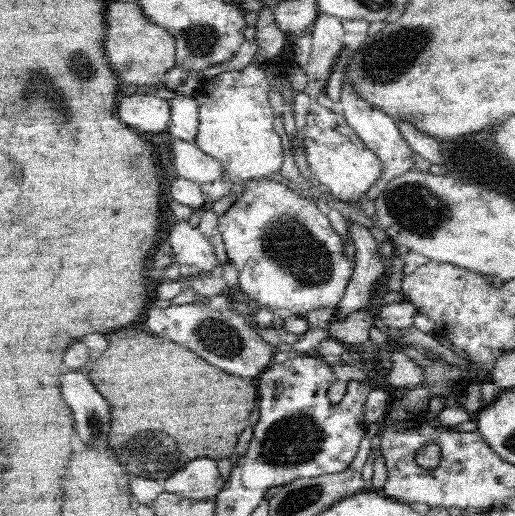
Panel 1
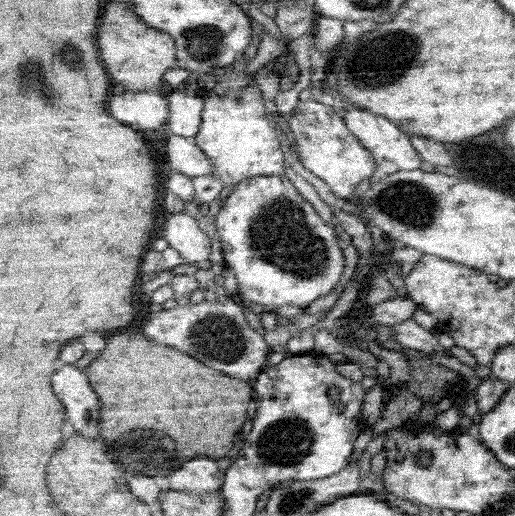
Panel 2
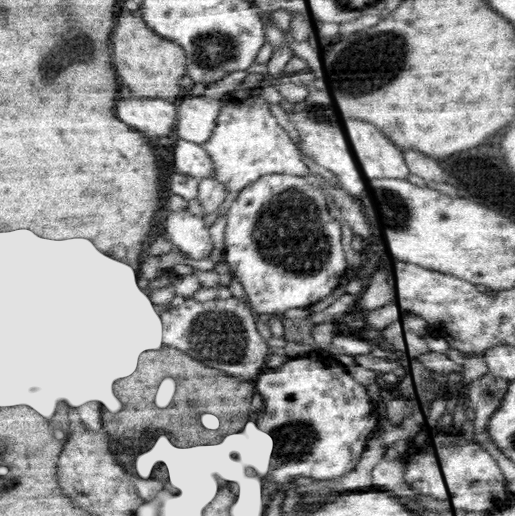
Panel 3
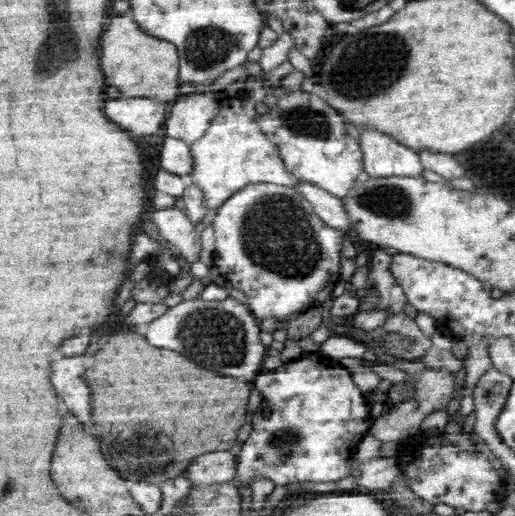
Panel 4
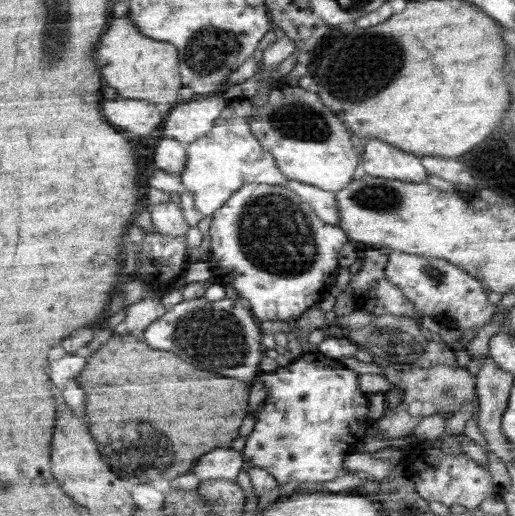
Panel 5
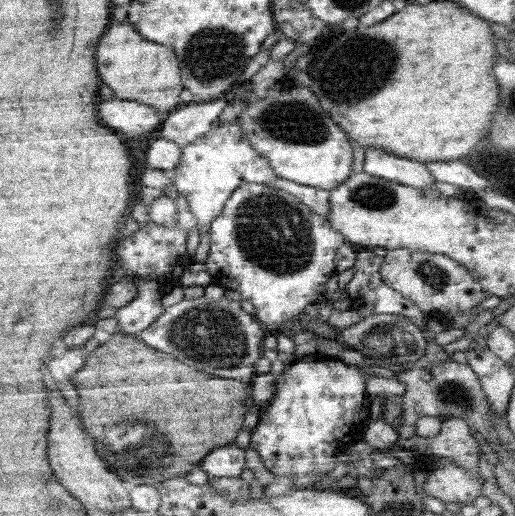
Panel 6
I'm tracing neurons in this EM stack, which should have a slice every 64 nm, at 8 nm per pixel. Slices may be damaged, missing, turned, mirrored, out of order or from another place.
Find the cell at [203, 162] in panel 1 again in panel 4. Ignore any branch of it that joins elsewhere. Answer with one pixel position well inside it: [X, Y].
[177, 157]

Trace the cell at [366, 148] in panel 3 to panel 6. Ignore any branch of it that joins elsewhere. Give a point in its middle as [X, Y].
[410, 173]

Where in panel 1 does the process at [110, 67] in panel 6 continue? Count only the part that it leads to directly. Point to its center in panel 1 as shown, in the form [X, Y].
[142, 52]

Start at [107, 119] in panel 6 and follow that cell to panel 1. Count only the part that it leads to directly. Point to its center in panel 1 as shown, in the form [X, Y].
[147, 113]

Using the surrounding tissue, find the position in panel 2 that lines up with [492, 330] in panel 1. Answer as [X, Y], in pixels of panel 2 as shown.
[494, 328]

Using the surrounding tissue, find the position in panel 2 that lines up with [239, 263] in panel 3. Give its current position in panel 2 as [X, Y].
[232, 264]

